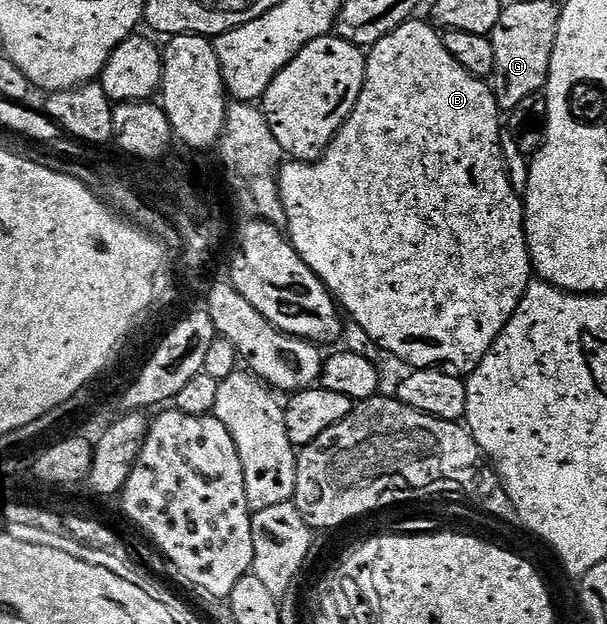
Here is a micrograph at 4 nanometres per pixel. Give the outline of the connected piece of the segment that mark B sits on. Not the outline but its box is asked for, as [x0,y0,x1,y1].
[277,17,534,373]

